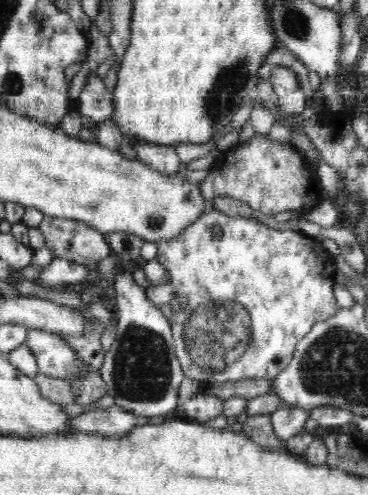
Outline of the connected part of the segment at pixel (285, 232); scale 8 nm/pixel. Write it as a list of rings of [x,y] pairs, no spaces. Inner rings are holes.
[[[214,208],[208,209],[203,216],[199,216],[191,226],[187,226],[177,239],[160,241],[157,243],[157,262],[160,262],[167,273],[169,273],[169,284],[149,285],[143,288],[147,300],[154,304],[169,320],[172,328],[172,339],[174,340],[175,356],[179,359],[184,378],[199,380],[203,385],[221,385],[223,383],[237,383],[243,378],[265,378],[273,380],[280,372],[283,372],[287,365],[293,360],[295,348],[306,334],[311,332],[317,322],[323,322],[339,310],[339,305],[333,292],[333,284],[336,280],[336,264],[334,258],[323,249],[325,243],[315,238],[293,230],[290,227],[278,225],[265,225],[255,218],[241,218],[240,216],[227,216]],[[174,296],[181,296],[187,300],[187,305],[181,312],[174,312],[171,309],[171,300]]]

